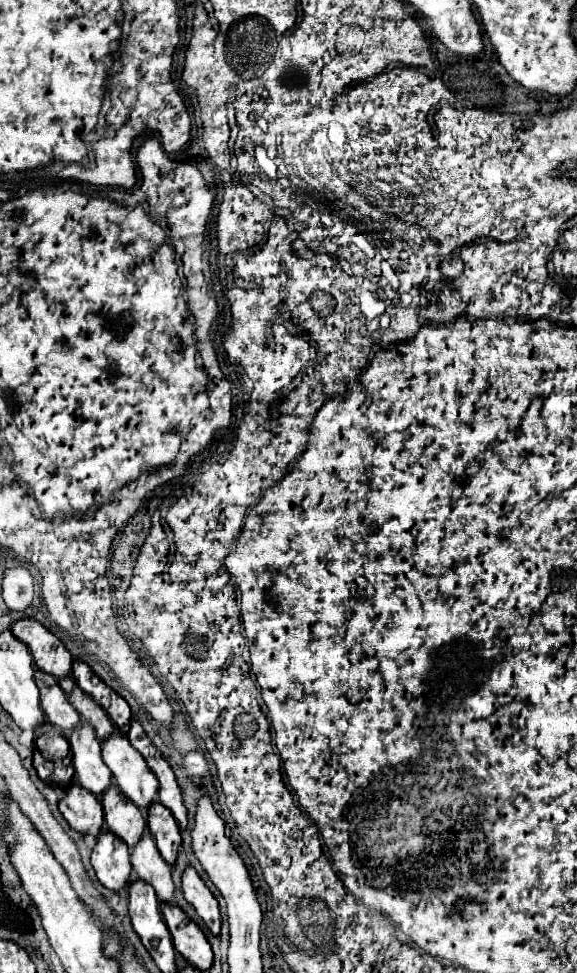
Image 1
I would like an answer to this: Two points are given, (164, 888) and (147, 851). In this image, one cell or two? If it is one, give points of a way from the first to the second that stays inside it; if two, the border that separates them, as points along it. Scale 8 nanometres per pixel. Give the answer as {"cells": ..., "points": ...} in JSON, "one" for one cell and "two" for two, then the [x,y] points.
{"cells":"one","points":[[155,870]]}

